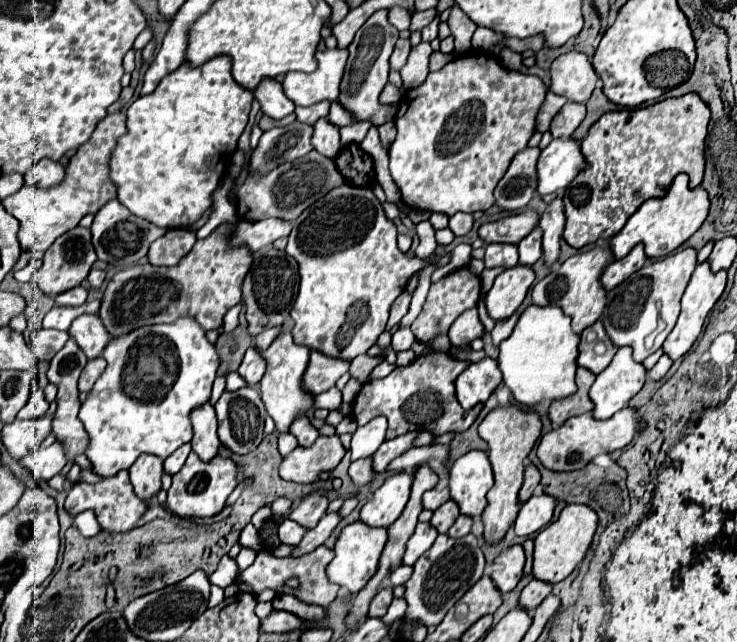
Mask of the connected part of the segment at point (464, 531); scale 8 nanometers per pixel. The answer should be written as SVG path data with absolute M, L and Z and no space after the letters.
M460 515L458 519L456 519L456 523L448 529L448 537L454 537L454 539L458 539L458 537L464 537L464 535L468 535L470 533L470 529L472 529L472 519L464 519L464 515Z

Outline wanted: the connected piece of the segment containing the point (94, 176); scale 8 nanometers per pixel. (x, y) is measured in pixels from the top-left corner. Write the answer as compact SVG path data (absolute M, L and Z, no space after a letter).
M116 113L108 115L104 121L96 125L92 137L78 147L78 151L70 157L66 165L66 175L62 183L50 189L36 189L24 185L18 193L2 199L4 209L14 215L20 223L18 239L24 249L44 253L60 235L74 229L80 219L88 213L100 211L110 199L116 197L116 187L108 183L108 159L112 155L112 147L116 147L116 139L126 131L126 115Z

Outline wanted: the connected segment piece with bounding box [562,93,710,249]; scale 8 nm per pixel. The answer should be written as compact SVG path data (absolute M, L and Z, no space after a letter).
M688 93L684 97L664 99L660 103L640 107L640 109L626 109L626 111L610 111L602 115L584 137L580 149L586 159L586 167L576 175L576 179L566 187L564 193L564 209L566 209L566 229L564 241L580 249L584 245L594 243L596 239L610 239L614 237L630 219L638 207L654 197L666 195L666 189L672 185L678 173L686 173L690 177L690 187L698 187L704 175L704 147L708 135L708 121L710 109L708 105L696 95Z

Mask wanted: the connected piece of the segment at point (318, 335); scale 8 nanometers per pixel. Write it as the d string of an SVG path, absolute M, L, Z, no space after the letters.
M350 183L334 187L292 221L286 253L300 265L300 291L290 311L294 319L294 343L344 361L352 361L376 343L378 335L386 329L390 305L406 289L408 279L420 269L420 263L414 263L414 259L398 249L396 225L386 219L374 191L368 187L352 187Z

